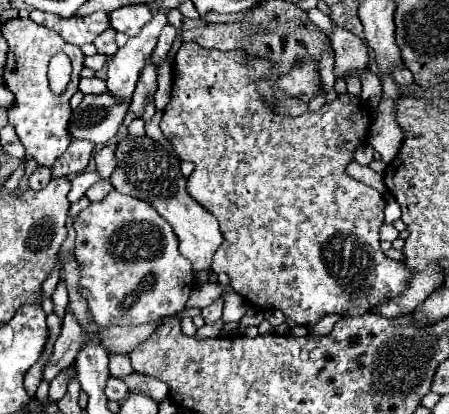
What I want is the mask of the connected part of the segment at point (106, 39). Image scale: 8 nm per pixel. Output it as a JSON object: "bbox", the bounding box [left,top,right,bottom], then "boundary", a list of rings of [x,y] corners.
{"bbox":[94,27,118,57],"boundary":[[[108,27],[104,33],[100,33],[100,35],[94,39],[96,51],[102,53],[102,55],[106,55],[106,57],[112,57],[112,55],[118,51],[118,47],[116,47],[116,43],[114,43],[114,35],[116,35],[116,31],[114,31],[112,27]]]}

